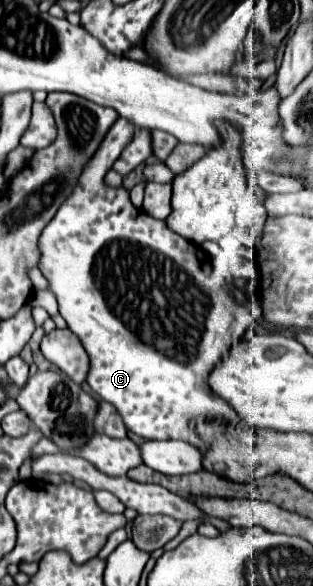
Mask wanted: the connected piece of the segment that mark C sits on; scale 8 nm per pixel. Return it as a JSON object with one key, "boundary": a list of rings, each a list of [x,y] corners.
{"boundary":[[[122,117],[110,127],[104,141],[100,143],[100,149],[96,151],[96,157],[92,157],[92,161],[84,167],[84,173],[80,175],[80,185],[76,185],[76,189],[72,191],[72,197],[68,197],[64,201],[64,205],[60,205],[58,213],[44,227],[44,231],[40,235],[40,265],[38,265],[38,269],[46,277],[50,291],[58,299],[58,313],[66,319],[68,329],[78,335],[86,353],[90,355],[90,373],[88,373],[86,381],[92,387],[92,391],[98,393],[104,401],[112,403],[118,409],[118,413],[122,415],[124,425],[128,429],[132,429],[136,435],[142,435],[144,439],[182,439],[182,441],[192,443],[198,449],[206,451],[204,441],[194,431],[194,421],[198,421],[198,419],[214,419],[214,421],[230,421],[230,423],[240,421],[240,417],[232,411],[232,407],[222,397],[218,397],[216,393],[210,391],[210,387],[206,385],[206,375],[218,365],[218,361],[230,349],[232,341],[238,339],[240,335],[244,335],[244,331],[252,323],[252,315],[248,313],[248,309],[244,305],[238,305],[234,301],[234,297],[226,285],[220,285],[210,277],[210,269],[202,267],[204,265],[204,253],[202,253],[202,263],[200,263],[200,253],[198,253],[198,247],[194,243],[184,241],[184,237],[170,231],[164,221],[158,221],[158,219],[150,217],[148,213],[144,213],[142,209],[136,209],[124,187],[108,187],[104,183],[106,171],[114,165],[120,151],[134,137],[134,131],[136,131],[136,127]]]}

